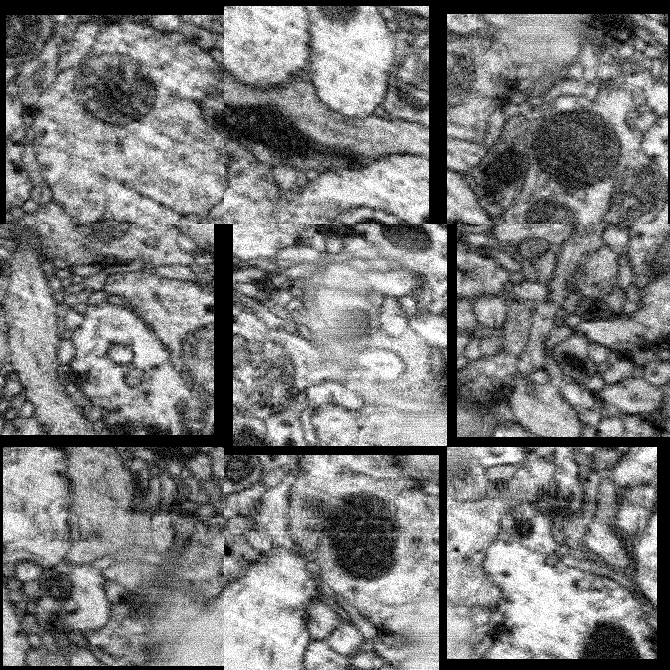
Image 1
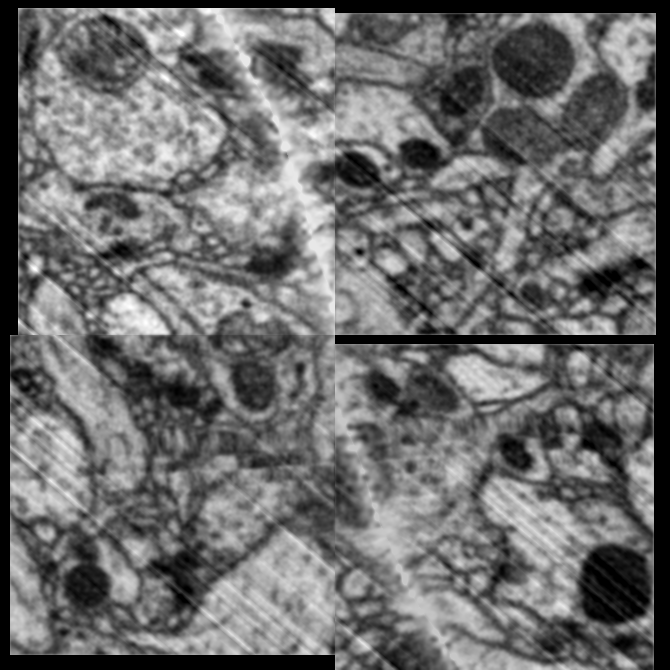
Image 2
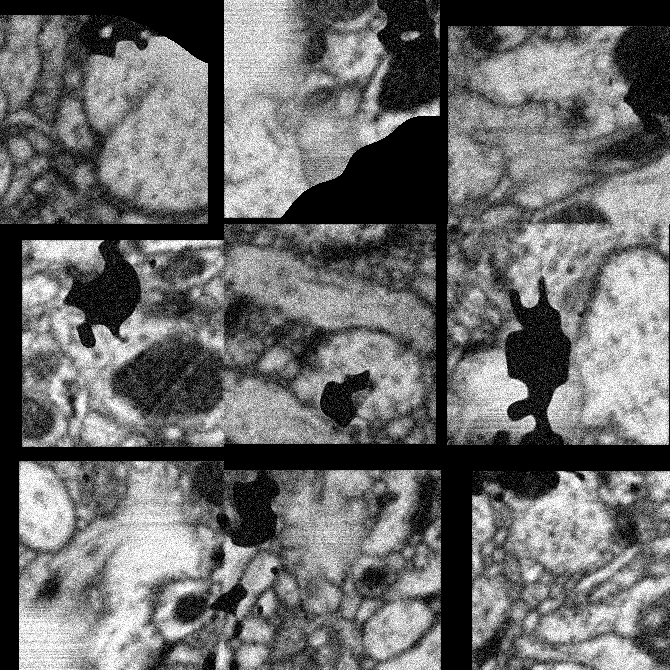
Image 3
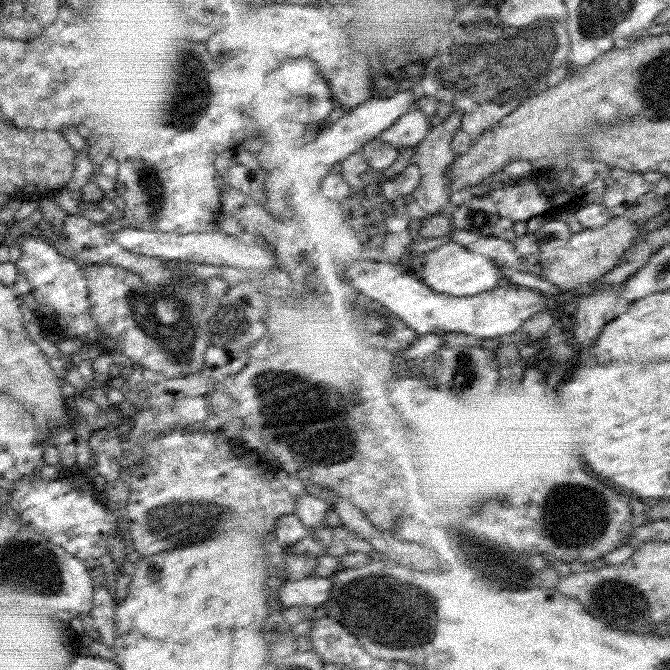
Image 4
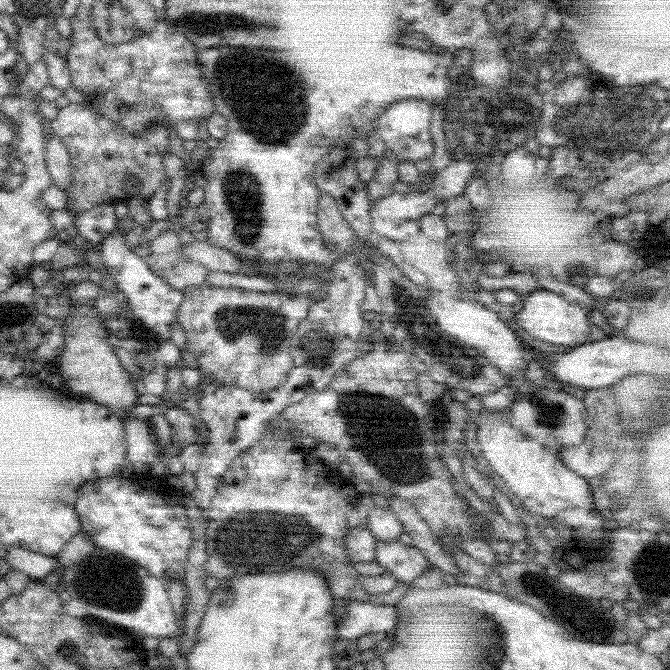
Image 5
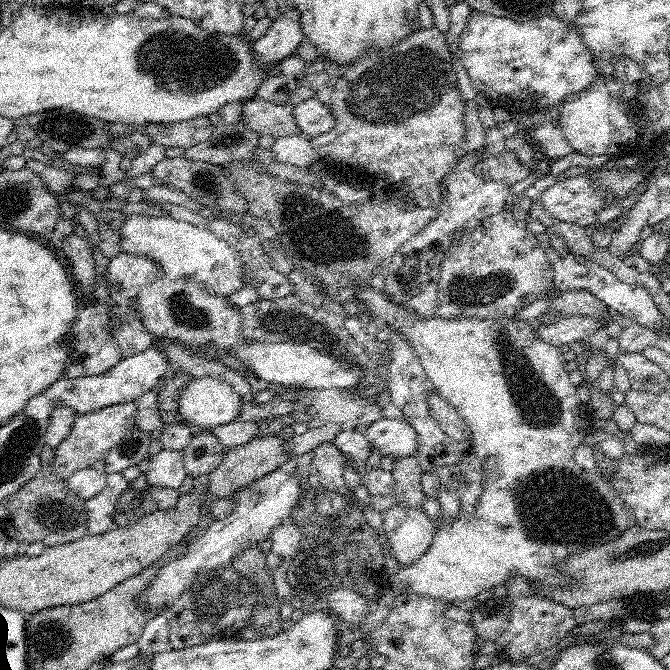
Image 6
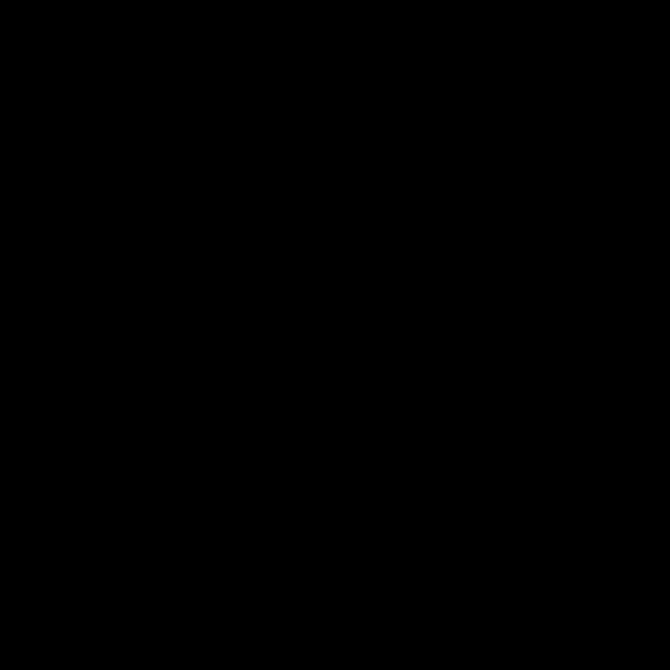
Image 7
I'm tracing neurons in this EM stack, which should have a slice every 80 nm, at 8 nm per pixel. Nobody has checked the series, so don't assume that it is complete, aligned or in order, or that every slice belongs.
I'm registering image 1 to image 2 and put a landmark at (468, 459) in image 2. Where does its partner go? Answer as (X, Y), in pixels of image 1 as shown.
(469, 521)

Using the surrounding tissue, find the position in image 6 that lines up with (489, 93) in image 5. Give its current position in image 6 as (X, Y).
(341, 586)

